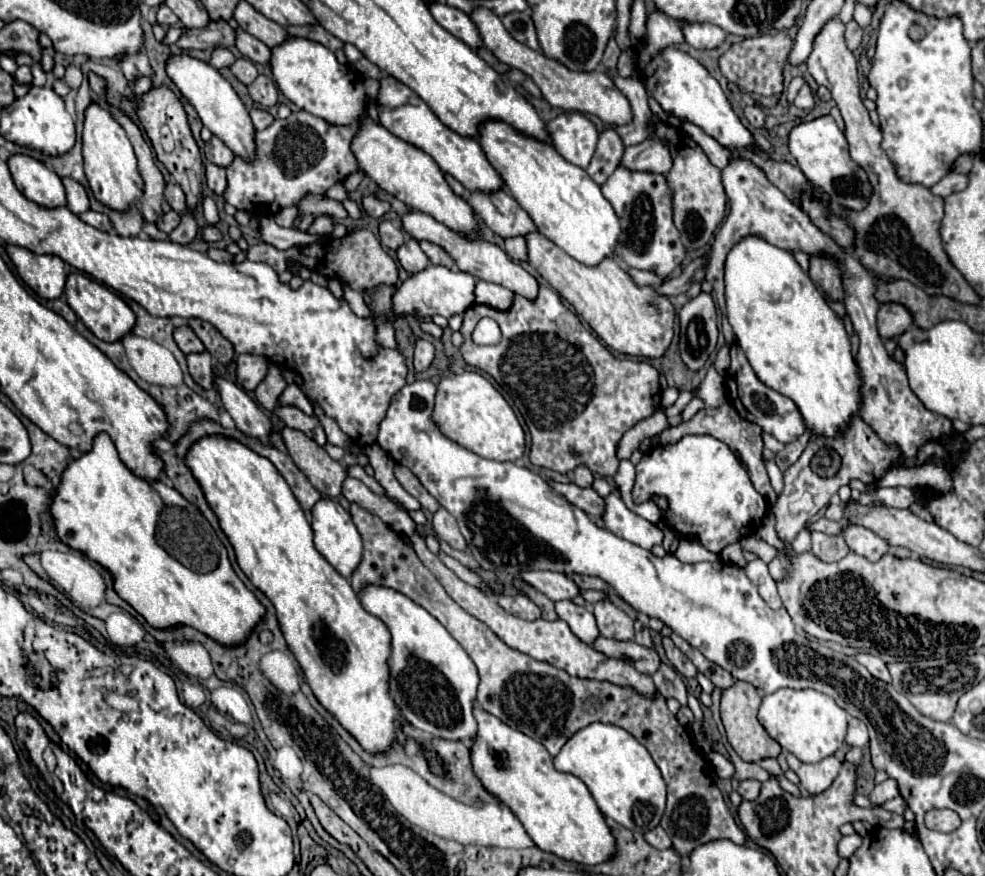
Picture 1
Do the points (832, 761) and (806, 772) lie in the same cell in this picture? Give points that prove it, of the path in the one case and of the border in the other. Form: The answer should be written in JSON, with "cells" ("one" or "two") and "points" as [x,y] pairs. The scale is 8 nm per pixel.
{"cells":"one","points":[[819,769]]}

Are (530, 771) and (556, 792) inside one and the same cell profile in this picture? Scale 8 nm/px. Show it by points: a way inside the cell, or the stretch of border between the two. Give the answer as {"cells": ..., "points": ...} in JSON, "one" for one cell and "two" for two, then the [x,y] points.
{"cells":"one","points":[[541,782]]}

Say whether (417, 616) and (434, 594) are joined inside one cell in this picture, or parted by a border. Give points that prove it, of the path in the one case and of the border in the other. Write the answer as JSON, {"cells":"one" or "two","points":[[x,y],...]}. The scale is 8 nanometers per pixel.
{"cells":"two","points":[[389,588],[402,592],[402,594],[409,596],[410,600],[414,600],[416,604],[425,608],[452,636]]}

